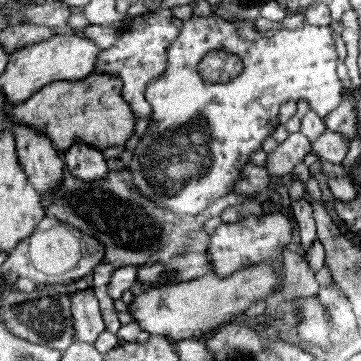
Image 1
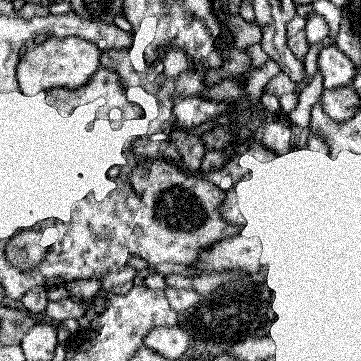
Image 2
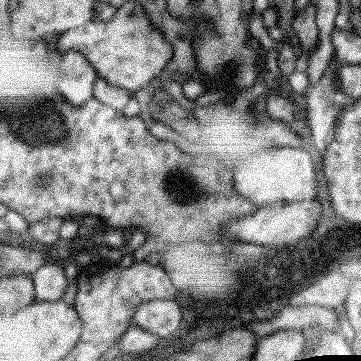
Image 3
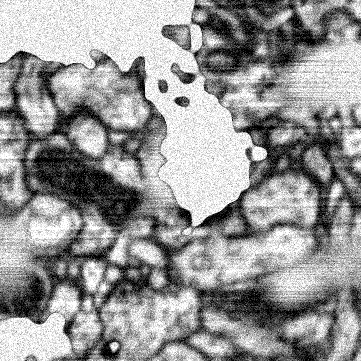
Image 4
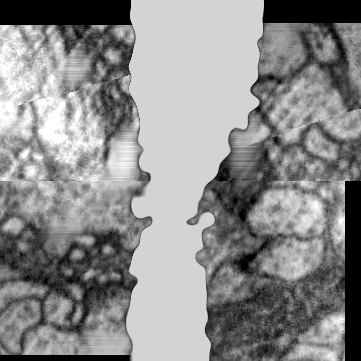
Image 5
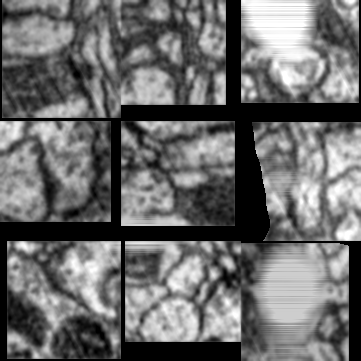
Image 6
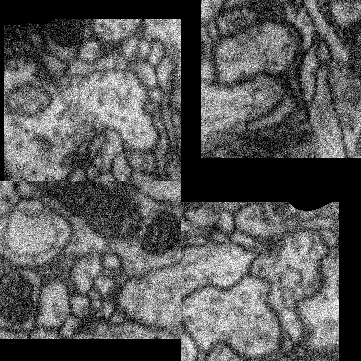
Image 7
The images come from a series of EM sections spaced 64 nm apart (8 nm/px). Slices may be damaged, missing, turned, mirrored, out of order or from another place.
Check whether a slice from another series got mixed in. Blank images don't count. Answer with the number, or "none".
none

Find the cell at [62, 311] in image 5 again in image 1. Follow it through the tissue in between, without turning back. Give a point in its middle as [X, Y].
[85, 305]

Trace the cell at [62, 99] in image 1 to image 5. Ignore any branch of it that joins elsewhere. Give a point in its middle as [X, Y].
[311, 112]

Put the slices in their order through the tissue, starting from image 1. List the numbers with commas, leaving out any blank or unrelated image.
1, 7, 4, 6, 2, 3, 5

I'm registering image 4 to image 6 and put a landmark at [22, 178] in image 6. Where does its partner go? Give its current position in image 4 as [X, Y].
[131, 86]

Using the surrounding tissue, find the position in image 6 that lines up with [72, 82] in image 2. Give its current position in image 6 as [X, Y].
[2, 148]

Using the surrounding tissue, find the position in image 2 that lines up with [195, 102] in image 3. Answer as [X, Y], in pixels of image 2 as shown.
[192, 126]

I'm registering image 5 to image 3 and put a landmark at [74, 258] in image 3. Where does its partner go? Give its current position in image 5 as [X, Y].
[85, 278]

